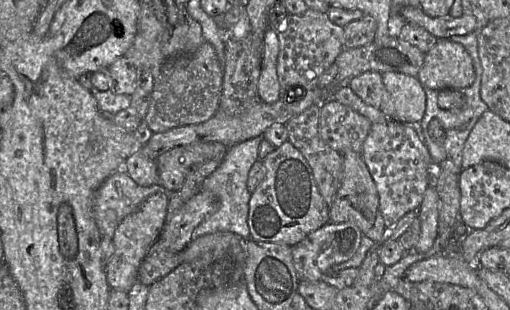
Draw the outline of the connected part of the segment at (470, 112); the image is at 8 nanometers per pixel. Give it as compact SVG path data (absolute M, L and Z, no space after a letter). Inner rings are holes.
M471 32L465 35L453 35L449 39L454 42L462 44L469 55L472 58L474 70L475 70L475 80L471 86L464 89L455 89L463 92L466 98L466 103L461 109L457 110L443 110L438 106L438 92L430 88L425 88L426 93L426 108L423 118L419 123L405 123L414 125L414 129L417 131L419 137L427 147L429 154L431 156L433 167L437 167L445 159L450 159L453 161L455 166L458 169L462 168L462 157L465 143L477 124L478 120L482 114L487 111L489 108L487 104L481 99L480 90L481 90L481 81L483 68L481 65L481 60L479 57L478 51L478 32ZM434 125L439 125L441 129L444 130L444 134L447 137L447 142L445 144L445 149L440 149L437 144L434 142L433 138L430 136L430 129L435 131Z

